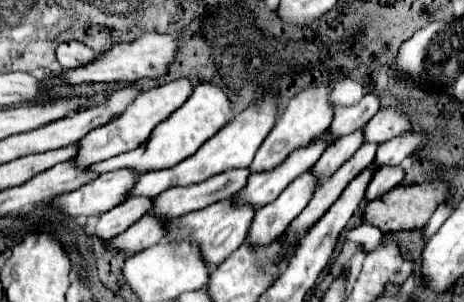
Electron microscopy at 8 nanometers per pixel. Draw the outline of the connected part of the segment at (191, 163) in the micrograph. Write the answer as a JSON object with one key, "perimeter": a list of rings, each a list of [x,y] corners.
{"perimeter":[[[272,95],[264,97],[262,103],[252,103],[246,111],[236,115],[228,125],[222,127],[222,131],[218,131],[218,135],[214,135],[212,139],[202,143],[202,147],[194,155],[186,157],[182,163],[178,163],[166,171],[148,171],[146,175],[140,175],[134,183],[134,187],[126,193],[126,199],[132,199],[132,197],[154,199],[156,195],[160,195],[162,191],[166,191],[170,187],[200,183],[212,175],[218,175],[218,173],[224,173],[230,169],[238,169],[238,167],[248,167],[248,163],[254,159],[254,153],[258,151],[258,147],[262,145],[262,141],[266,139],[270,129],[274,127],[276,111],[278,111],[278,103],[274,101]]]}

